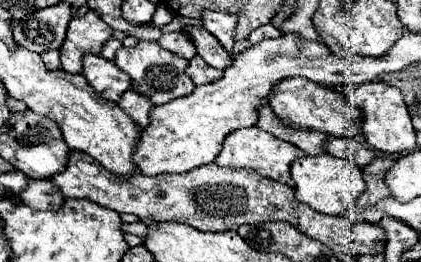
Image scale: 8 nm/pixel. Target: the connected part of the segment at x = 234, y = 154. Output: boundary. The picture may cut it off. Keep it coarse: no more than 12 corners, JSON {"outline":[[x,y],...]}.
{"outline":[[257,126],[223,140],[215,162],[255,168],[293,186],[289,166],[305,156]]}

